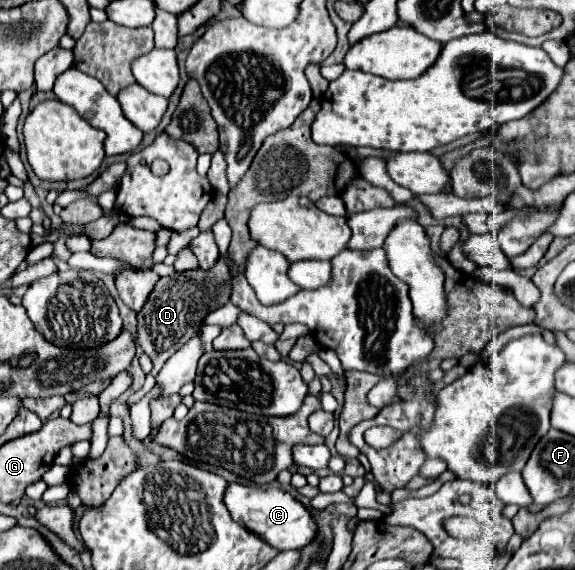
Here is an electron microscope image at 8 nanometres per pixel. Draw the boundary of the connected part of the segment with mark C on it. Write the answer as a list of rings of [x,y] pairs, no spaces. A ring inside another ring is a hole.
[[[230,483],[224,495],[224,503],[234,521],[244,523],[252,533],[260,535],[268,545],[278,551],[302,549],[318,537],[318,523],[308,507],[304,507],[298,499],[294,499],[284,489],[262,489],[262,487],[246,487],[238,483]]]

